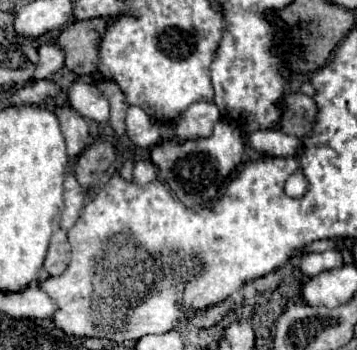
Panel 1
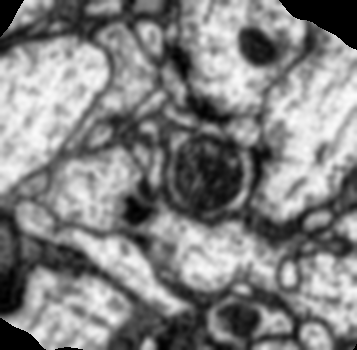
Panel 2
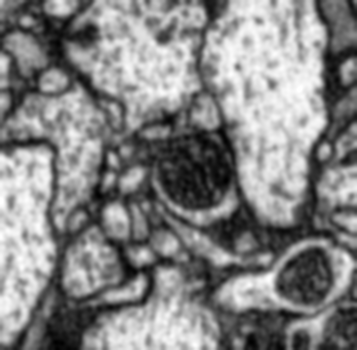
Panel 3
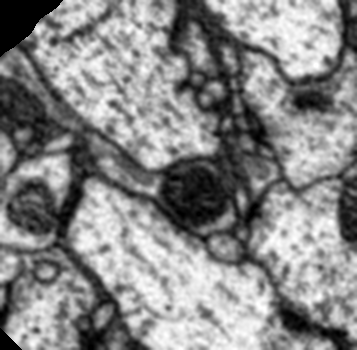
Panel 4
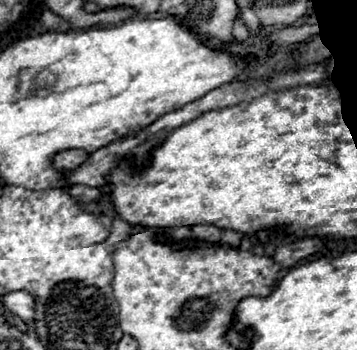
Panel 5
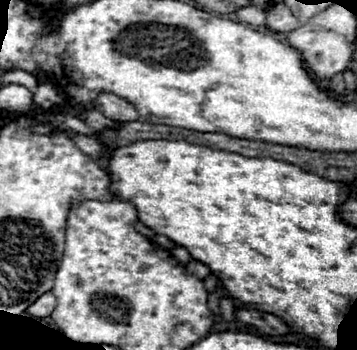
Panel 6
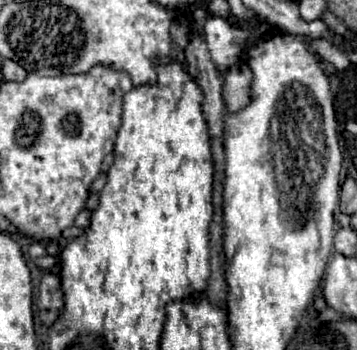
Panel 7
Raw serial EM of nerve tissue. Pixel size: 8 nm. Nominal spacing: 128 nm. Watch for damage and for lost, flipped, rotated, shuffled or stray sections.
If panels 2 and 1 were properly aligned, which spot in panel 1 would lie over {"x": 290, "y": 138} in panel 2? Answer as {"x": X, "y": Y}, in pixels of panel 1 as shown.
{"x": 244, "y": 97}

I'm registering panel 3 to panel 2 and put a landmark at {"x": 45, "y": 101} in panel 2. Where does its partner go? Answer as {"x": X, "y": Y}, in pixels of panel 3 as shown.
{"x": 18, "y": 198}

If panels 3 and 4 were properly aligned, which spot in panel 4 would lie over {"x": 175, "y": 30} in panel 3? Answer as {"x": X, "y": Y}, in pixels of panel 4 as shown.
{"x": 307, "y": 282}

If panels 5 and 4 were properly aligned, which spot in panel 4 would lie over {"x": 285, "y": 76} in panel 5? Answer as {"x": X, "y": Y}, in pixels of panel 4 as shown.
{"x": 49, "y": 106}

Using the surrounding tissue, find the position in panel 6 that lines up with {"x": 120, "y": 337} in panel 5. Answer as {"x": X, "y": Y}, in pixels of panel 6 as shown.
{"x": 46, "y": 284}

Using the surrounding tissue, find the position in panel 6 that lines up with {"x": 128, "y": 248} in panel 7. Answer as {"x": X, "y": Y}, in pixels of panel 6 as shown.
{"x": 241, "y": 240}

